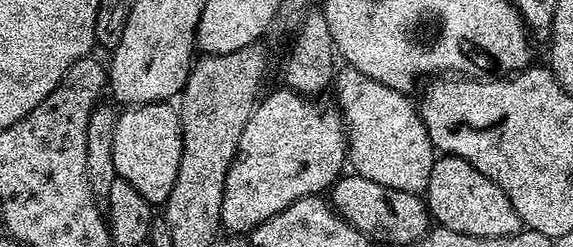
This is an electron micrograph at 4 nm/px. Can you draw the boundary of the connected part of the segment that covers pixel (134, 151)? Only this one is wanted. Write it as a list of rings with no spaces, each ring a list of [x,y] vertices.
[[[155,101],[149,105],[134,105],[125,108],[123,112],[112,129],[112,165],[116,168],[115,176],[130,183],[130,187],[134,187],[134,191],[138,191],[138,195],[142,195],[142,199],[149,201],[153,207],[163,206],[170,191],[174,191],[174,179],[178,179],[178,163],[182,163],[180,114],[171,104],[163,101]]]

